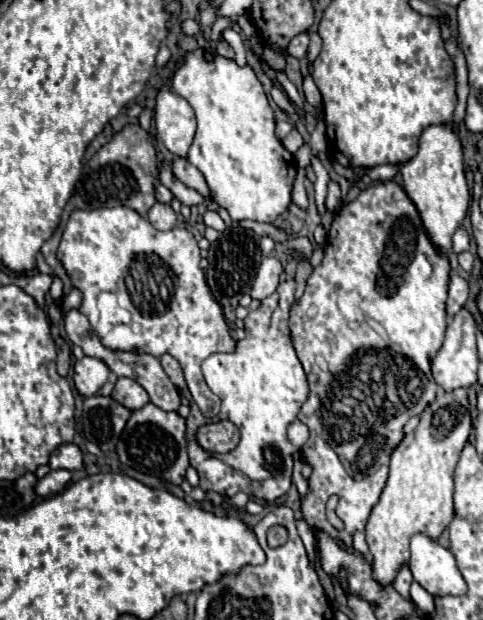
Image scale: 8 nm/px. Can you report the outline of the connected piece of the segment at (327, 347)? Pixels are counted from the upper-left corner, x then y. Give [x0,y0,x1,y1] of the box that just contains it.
[290,180,450,548]

